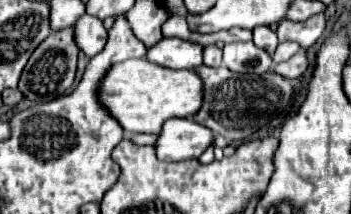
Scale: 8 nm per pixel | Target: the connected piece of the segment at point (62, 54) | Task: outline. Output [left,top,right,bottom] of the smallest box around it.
[19,26,79,102]

